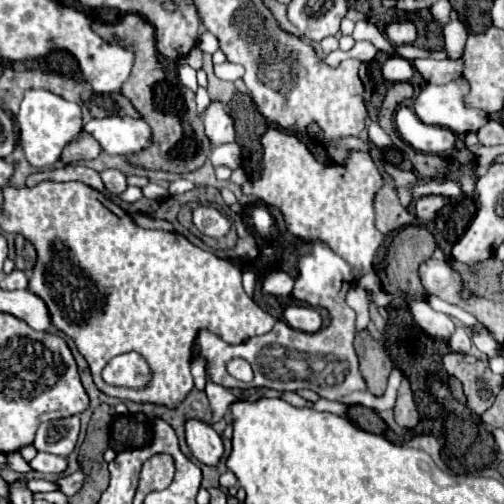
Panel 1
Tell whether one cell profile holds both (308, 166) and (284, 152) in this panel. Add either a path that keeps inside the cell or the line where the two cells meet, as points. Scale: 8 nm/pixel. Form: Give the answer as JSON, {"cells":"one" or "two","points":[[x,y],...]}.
{"cells":"one","points":[[289,162]]}

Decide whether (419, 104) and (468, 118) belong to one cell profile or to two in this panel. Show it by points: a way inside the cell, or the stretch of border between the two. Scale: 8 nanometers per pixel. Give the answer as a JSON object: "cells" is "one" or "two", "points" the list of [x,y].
{"cells":"one","points":[[442,112]]}

